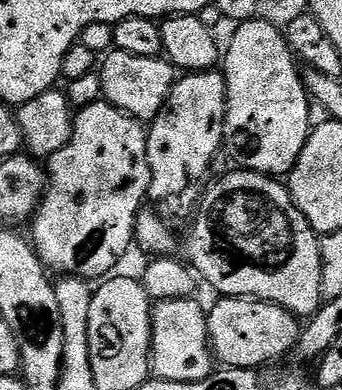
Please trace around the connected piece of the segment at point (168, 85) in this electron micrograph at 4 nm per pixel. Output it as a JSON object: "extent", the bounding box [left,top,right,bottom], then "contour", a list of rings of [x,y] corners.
{"extent":[102,50,177,122],"contour":[[[112,50],[102,57],[103,96],[108,104],[127,112],[135,120],[150,122],[158,116],[177,79],[177,69],[170,60],[159,56],[138,56]]]}

